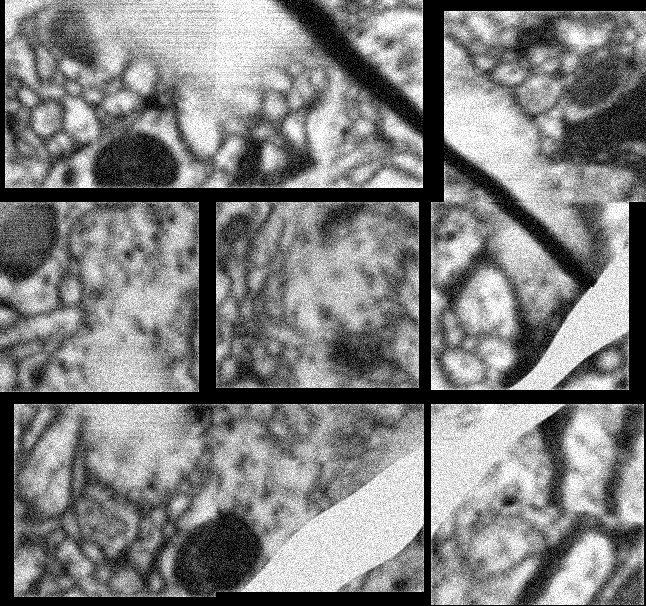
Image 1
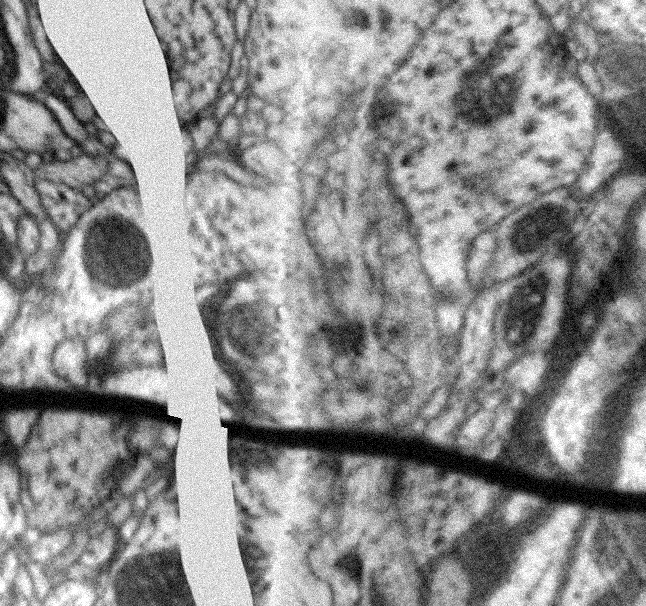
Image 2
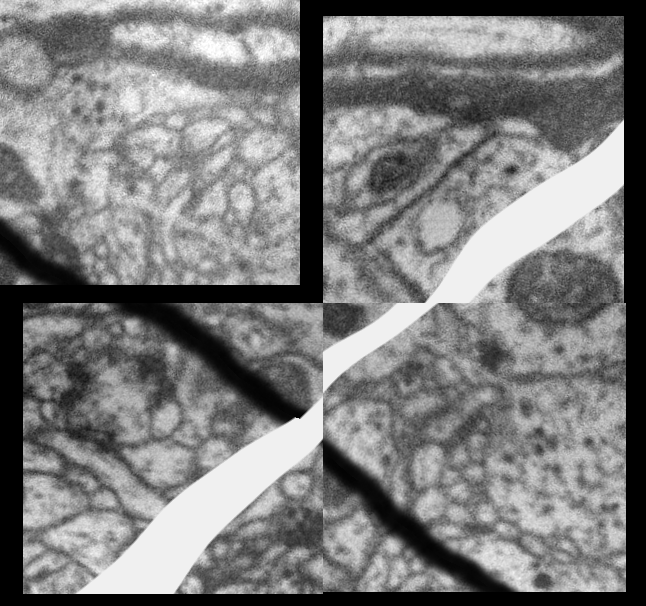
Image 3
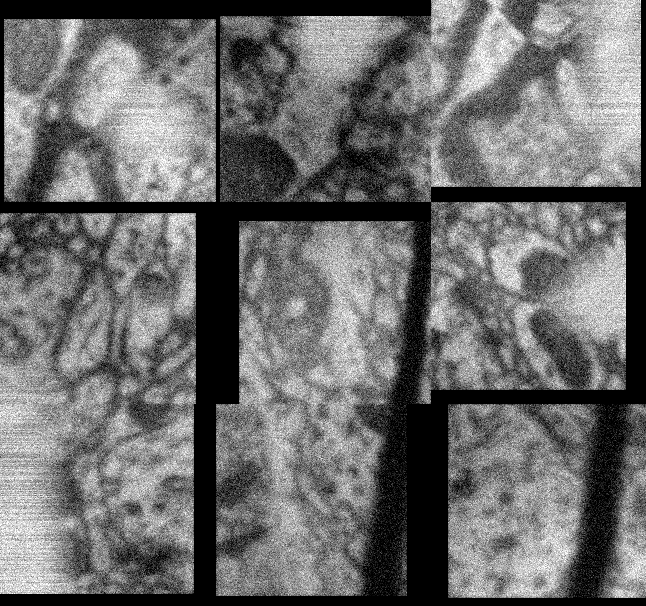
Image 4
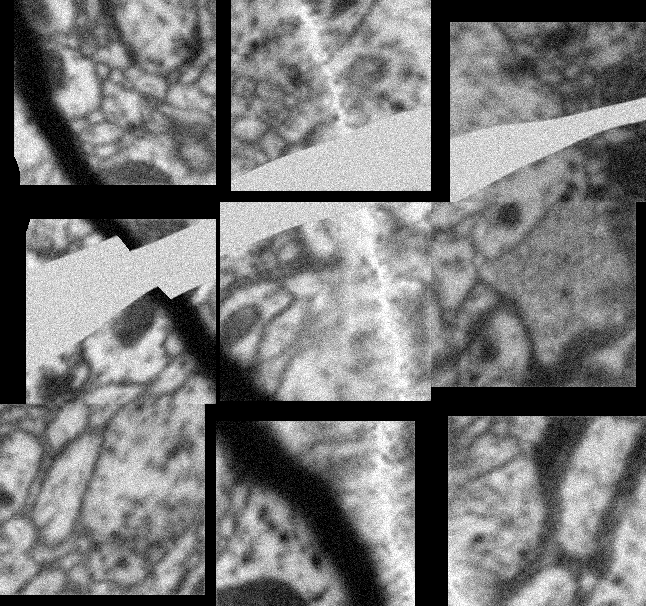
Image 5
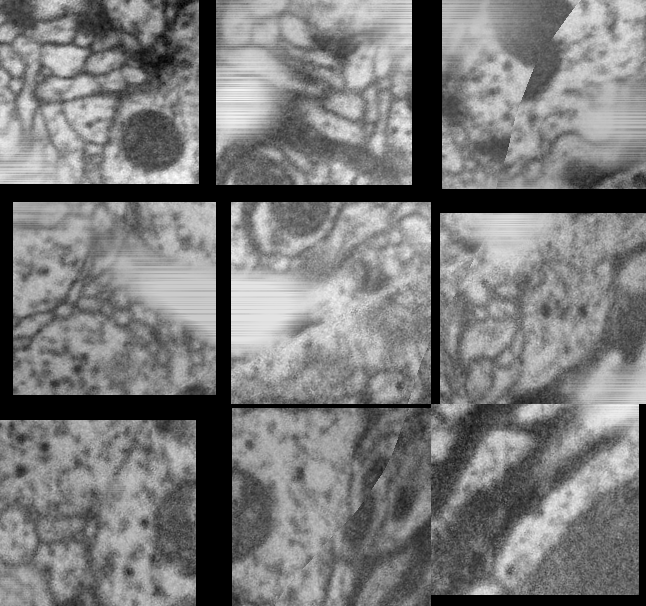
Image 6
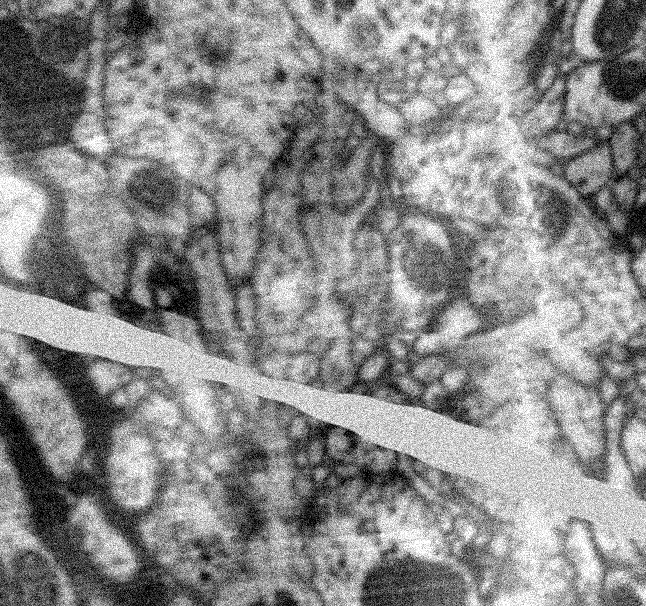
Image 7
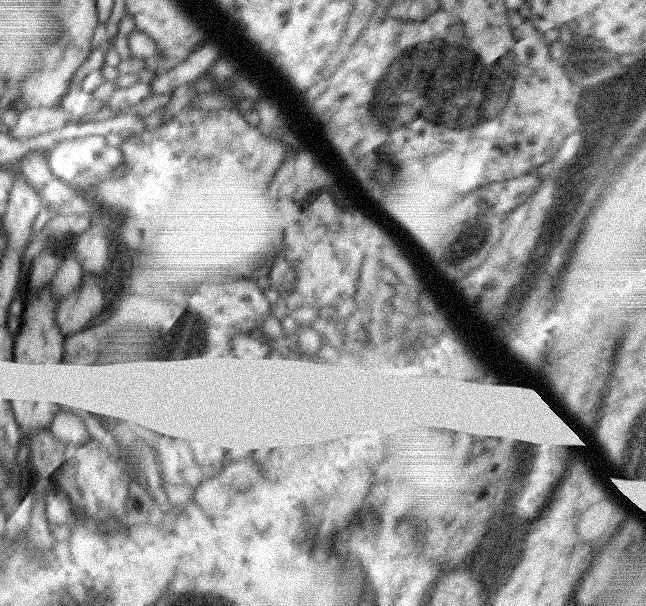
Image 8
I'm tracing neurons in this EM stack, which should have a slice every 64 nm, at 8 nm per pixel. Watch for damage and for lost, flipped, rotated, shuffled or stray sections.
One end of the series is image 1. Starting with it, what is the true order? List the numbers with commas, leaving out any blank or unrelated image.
1, 5, 4, 7, 2, 6, 3, 8

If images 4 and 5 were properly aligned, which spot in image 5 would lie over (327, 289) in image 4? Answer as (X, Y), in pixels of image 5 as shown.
(346, 377)

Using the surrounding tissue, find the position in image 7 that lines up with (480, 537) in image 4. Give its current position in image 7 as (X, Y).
(210, 38)

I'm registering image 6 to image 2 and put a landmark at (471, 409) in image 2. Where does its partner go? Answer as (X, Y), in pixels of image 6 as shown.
(460, 392)

